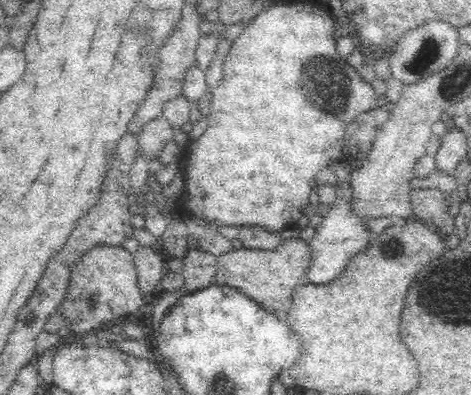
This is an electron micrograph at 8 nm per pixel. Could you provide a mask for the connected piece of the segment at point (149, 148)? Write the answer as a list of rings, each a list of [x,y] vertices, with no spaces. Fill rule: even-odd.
[[[162,115],[156,116],[154,120],[148,120],[142,130],[137,134],[139,150],[144,152],[148,162],[156,155],[160,155],[166,143],[172,139],[175,128]]]

